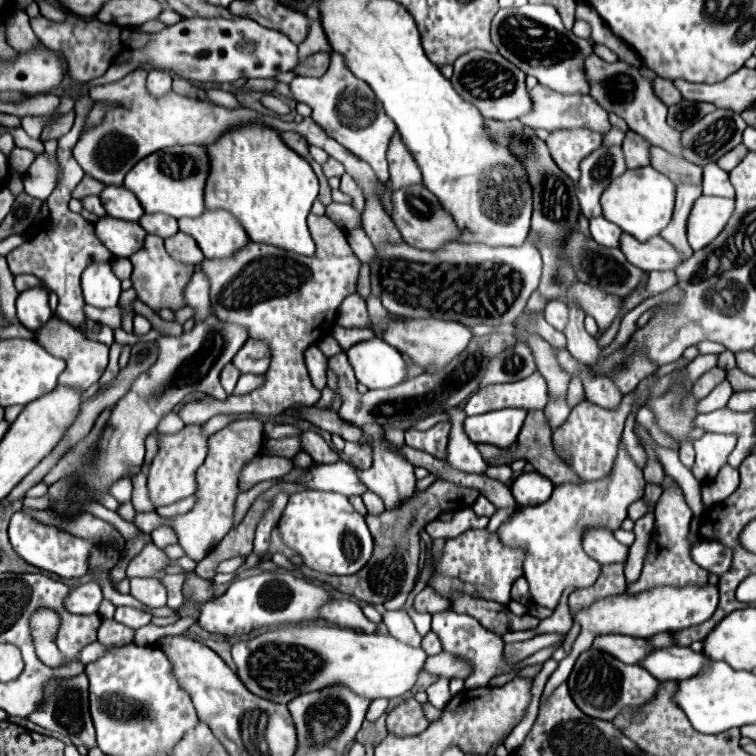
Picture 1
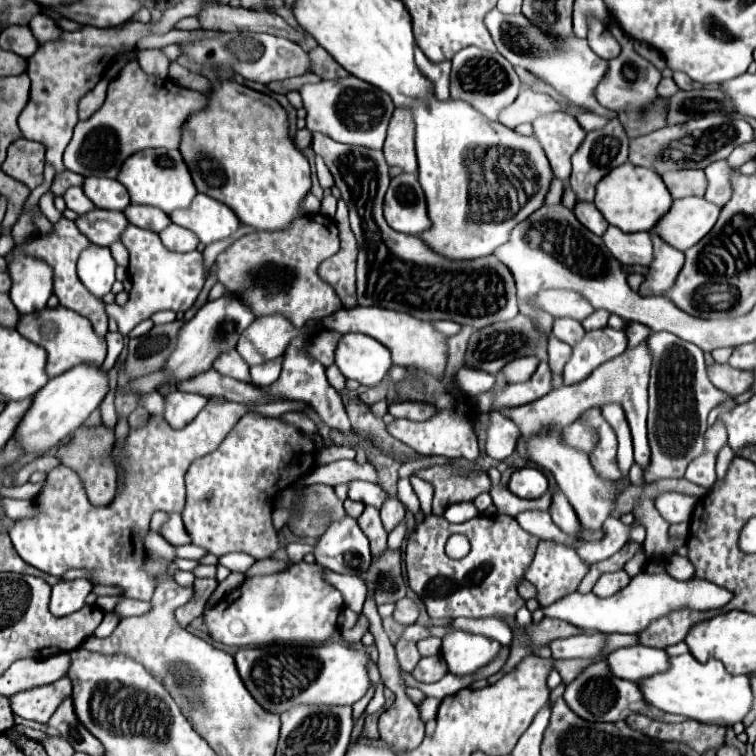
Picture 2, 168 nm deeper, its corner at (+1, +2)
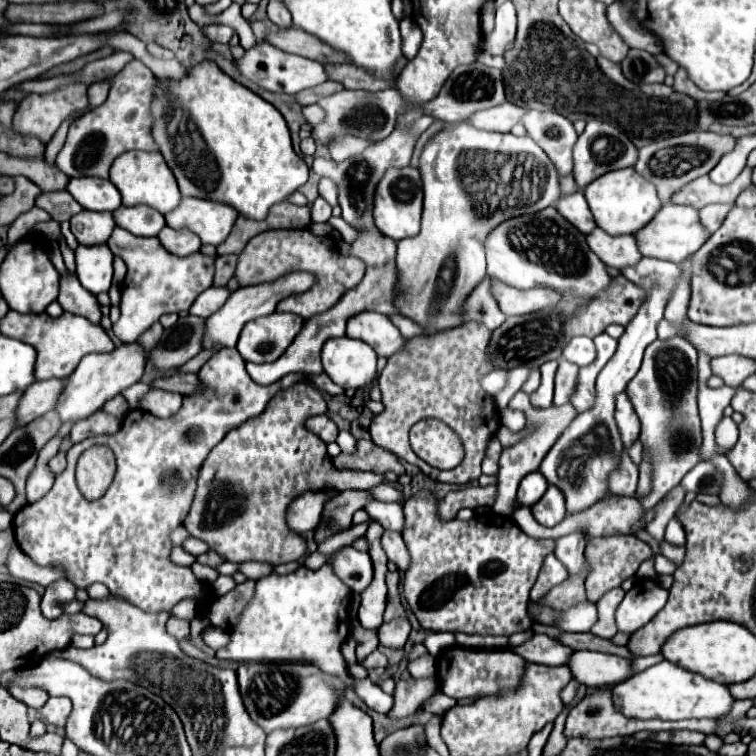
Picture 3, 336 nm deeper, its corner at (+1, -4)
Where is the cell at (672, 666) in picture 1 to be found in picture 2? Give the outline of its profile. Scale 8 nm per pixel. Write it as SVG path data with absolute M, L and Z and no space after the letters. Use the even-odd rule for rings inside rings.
M633 645L633 647L621 647L605 657L607 667L611 667L613 675L619 675L619 679L627 681L639 681L649 675L655 675L659 671L667 669L667 653L663 649Z

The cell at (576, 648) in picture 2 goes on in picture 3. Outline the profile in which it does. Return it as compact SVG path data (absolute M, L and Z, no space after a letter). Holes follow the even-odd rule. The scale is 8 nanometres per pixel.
M535 633L527 643L519 645L515 649L515 653L519 653L525 661L531 661L531 663L565 665L569 661L573 649L569 649L567 645L563 645L545 633Z

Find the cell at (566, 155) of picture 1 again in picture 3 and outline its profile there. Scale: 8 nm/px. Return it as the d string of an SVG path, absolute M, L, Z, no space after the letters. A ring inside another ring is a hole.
M527 111L523 125L529 137L547 153L553 161L559 177L565 177L573 169L571 151L577 141L573 123L555 111Z

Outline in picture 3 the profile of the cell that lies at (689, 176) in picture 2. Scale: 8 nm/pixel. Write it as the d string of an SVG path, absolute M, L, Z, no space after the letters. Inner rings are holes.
M745 167L743 173L735 179L735 183L719 187L715 185L707 175L693 179L689 185L679 189L673 197L671 203L675 205L691 205L695 209L701 209L709 203L727 203L735 201L737 195L751 183L751 167Z

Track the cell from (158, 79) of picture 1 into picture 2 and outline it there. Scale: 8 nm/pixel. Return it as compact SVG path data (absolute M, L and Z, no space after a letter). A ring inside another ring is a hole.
M147 49L147 51L139 51L137 53L137 61L141 65L141 69L149 75L157 75L161 79L167 77L167 67L169 67L169 59L167 55L163 55L161 49Z

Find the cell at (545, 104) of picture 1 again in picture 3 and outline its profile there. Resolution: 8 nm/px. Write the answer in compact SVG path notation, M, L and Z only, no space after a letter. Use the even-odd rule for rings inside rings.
M505 101L499 107L491 107L483 113L477 113L475 117L469 119L471 125L487 131L499 131L499 133L509 133L513 125L517 125L525 115L525 109L519 105L513 105Z

